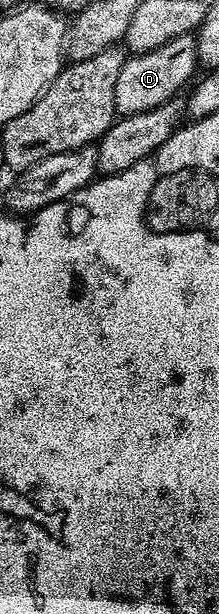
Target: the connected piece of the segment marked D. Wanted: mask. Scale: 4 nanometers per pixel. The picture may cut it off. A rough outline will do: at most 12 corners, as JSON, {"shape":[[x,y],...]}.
{"shape":[[194,34],[124,58],[116,112],[145,113],[196,78]]}

